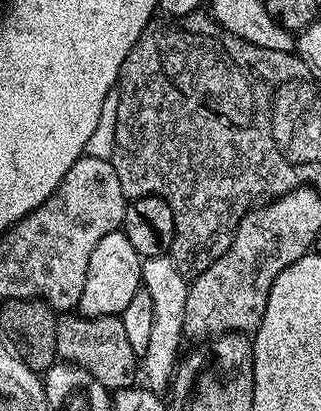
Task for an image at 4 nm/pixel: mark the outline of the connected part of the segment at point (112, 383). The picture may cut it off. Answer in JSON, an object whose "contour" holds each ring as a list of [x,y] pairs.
{"contour":[[[76,311],[61,312],[56,319],[56,355],[61,362],[90,371],[109,391],[131,389],[137,384],[138,355],[127,341],[119,316],[85,317]]]}

